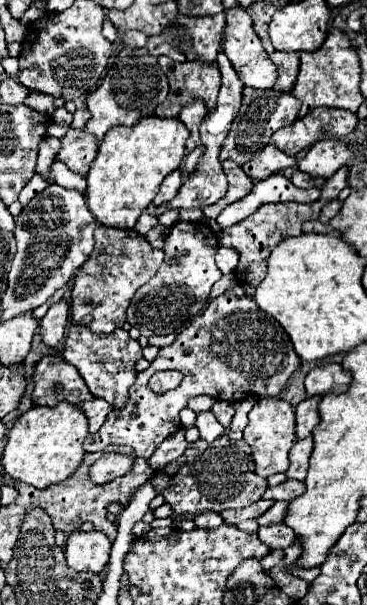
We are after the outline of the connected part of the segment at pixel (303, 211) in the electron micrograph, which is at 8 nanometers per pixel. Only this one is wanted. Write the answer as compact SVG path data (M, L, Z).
M319 199L311 205L303 205L303 203L265 203L261 205L253 215L249 215L247 219L239 221L237 225L233 227L227 227L223 229L223 235L221 235L221 245L225 247L233 247L237 249L239 253L239 265L235 269L235 277L237 281L243 285L243 287L257 287L263 277L265 277L265 271L267 271L267 259L271 255L271 249L275 245L279 245L281 241L289 239L289 237L297 237L301 235L301 225L305 221L311 221L311 219L317 219L323 205L331 201L331 199Z

